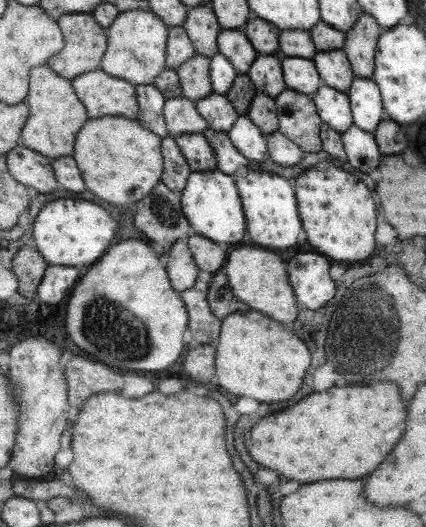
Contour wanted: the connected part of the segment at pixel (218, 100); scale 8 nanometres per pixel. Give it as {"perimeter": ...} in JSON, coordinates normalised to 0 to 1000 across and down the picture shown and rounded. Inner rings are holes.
{"perimeter":[[[495,176],[455,195],[467,218],[488,241],[505,249],[538,249],[561,220],[545,194],[528,180]]]}

